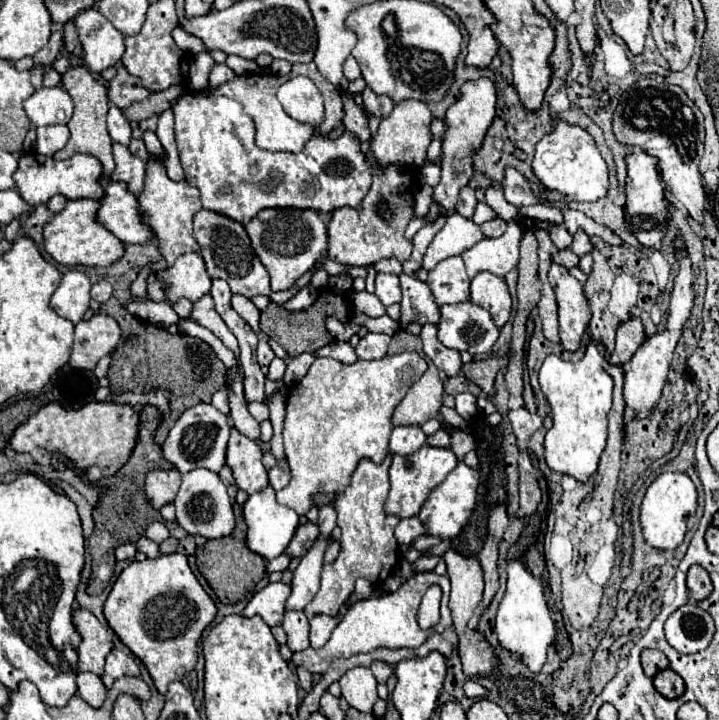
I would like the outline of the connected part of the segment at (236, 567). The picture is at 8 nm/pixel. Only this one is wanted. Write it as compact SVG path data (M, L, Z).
M238 508L234 532L230 536L218 538L218 540L208 540L202 546L200 572L208 580L210 588L214 590L214 594L218 596L218 600L222 604L236 604L236 602L244 600L246 594L264 578L266 562L262 556L258 556L256 552L252 552L246 546L246 524L244 524L244 518L240 516L240 508Z

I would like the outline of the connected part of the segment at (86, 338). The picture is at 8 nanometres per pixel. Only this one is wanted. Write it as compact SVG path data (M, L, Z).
M94 314L90 320L80 320L74 326L74 348L72 348L72 356L70 356L70 366L78 368L78 370L94 370L96 362L110 354L120 342L120 328L118 322L112 316L106 314Z

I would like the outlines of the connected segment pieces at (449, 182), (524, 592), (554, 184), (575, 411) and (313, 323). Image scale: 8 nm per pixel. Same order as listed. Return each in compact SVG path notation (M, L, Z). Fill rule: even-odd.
M480 78L474 82L466 82L462 86L462 96L456 104L452 104L446 112L446 134L442 138L442 180L434 188L434 202L438 202L446 212L452 212L458 202L458 192L462 186L468 184L472 178L472 152L482 144L482 138L492 124L494 118L494 104L496 104L496 90L492 80Z
M512 560L507 567L506 594L500 602L498 616L496 616L498 640L508 650L522 654L516 658L522 660L532 672L540 672L542 664L546 662L546 650L554 642L554 636L556 636L554 620L550 618L550 610L548 610L546 600L544 600L544 588L528 572L528 568L523 562Z
M558 120L554 130L536 144L532 170L548 190L566 194L576 202L596 202L608 194L608 166L600 156L594 138L586 130L566 124L564 120Z
M590 342L586 348L586 356L580 362L564 362L558 356L550 354L540 368L540 386L552 408L552 418L554 418L554 424L548 430L546 440L544 440L546 464L554 472L574 476L580 482L588 482L588 478L598 470L598 460L606 446L606 424L608 424L606 416L612 406L612 386L614 384L612 384L612 378L604 372L602 362L604 362L604 356L600 354L598 346Z
M322 290L318 300L308 310L300 310L300 312L292 312L292 314L286 312L282 306L270 302L270 306L260 314L260 330L264 334L268 334L270 338L274 338L288 352L288 356L294 358L302 352L316 352L322 346L334 342L334 338L328 334L328 330L324 326L324 320L328 316L336 316L338 320L348 320L350 308L348 308L348 302L342 296L338 296L330 290Z

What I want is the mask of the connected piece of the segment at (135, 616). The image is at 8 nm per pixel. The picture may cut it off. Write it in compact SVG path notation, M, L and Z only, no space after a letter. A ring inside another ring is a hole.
M180 552L132 562L118 576L104 604L108 626L144 662L158 692L166 694L168 684L182 680L198 660L198 640L204 628L216 618L216 604L204 592Z

